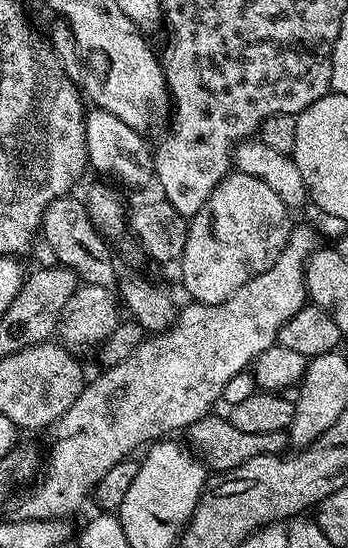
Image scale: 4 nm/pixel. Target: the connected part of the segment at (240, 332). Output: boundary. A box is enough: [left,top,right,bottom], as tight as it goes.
[17,225,317,519]

